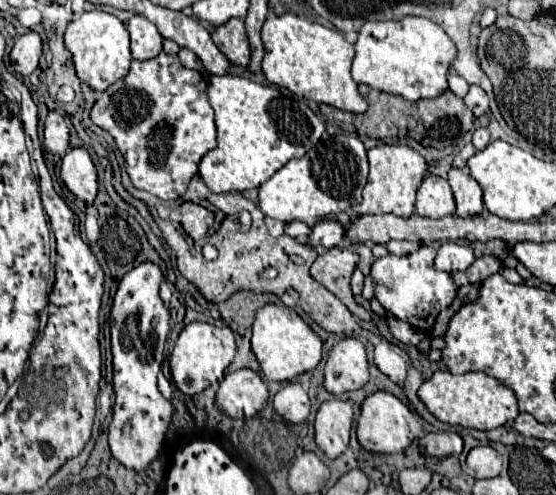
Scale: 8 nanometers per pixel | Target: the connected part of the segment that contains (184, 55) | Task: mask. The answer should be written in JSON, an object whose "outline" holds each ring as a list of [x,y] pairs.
{"outline":[[[181,48],[177,56],[179,56],[179,60],[181,60],[181,64],[183,64],[183,66],[187,66],[187,68],[191,68],[191,70],[199,70],[199,72],[203,72],[203,74],[205,74],[205,70],[203,70],[201,62],[197,60],[197,56],[195,56],[191,50]]]}

